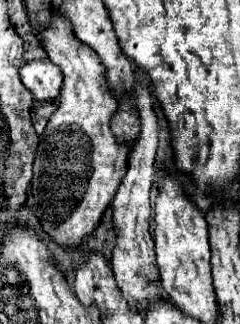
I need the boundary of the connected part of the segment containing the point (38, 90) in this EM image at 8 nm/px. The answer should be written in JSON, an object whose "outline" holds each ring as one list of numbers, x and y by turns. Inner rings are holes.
{"outline":[[31,60,19,68,23,84,29,88,35,100,55,100,59,98,59,88,63,82,63,72,53,62]]}

